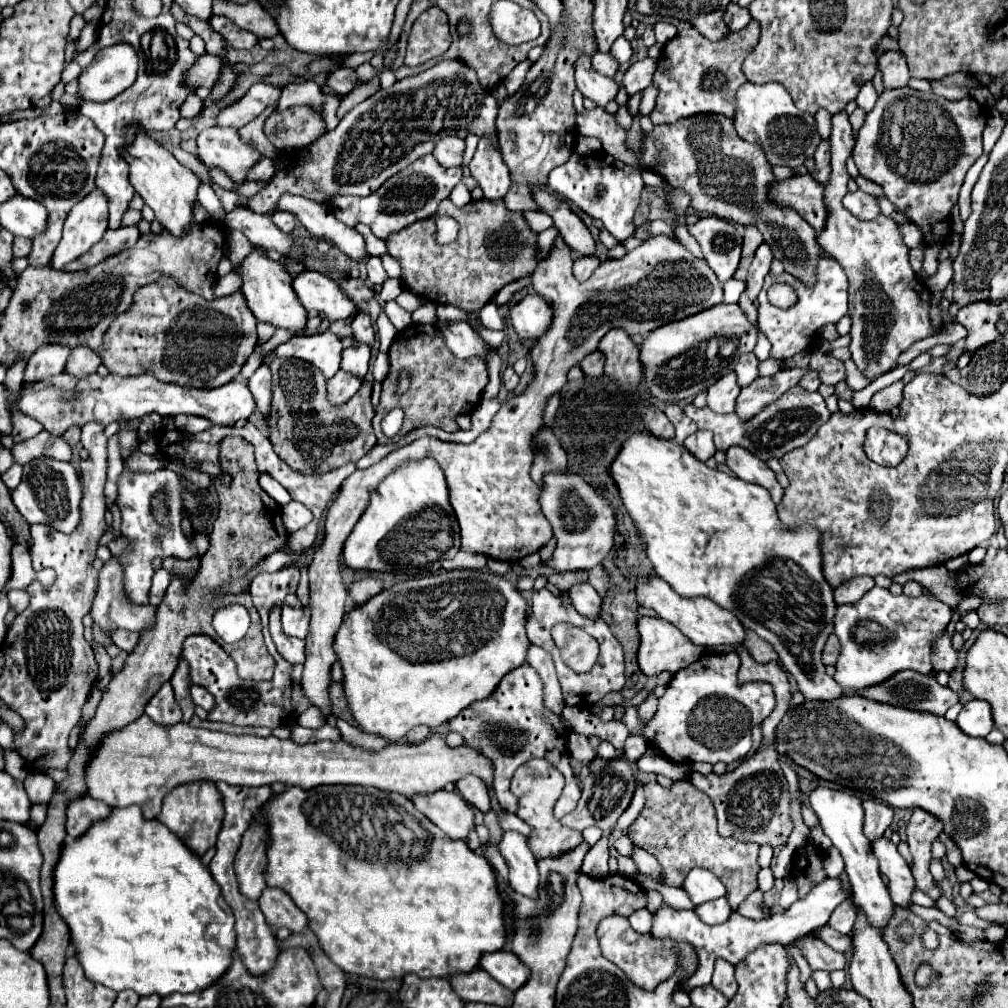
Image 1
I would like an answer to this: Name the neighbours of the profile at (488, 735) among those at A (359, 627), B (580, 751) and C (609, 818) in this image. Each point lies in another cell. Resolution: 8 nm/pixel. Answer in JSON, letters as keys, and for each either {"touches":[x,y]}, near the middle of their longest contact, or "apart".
{"A":{"touches":[489,695]},"B":{"touches":[566,745]},"C":{"touches":[576,804]}}

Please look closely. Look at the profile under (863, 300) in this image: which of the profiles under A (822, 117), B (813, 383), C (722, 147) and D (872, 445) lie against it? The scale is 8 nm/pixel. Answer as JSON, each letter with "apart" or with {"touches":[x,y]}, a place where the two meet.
{"A":{"touches":[831,127]},"B":"apart","C":{"touches":[817,242]},"D":"apart"}

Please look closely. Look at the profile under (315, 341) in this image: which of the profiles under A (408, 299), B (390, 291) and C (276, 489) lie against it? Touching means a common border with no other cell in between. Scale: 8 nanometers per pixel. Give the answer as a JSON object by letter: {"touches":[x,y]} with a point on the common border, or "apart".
{"A":"apart","B":"apart","C":"apart"}

